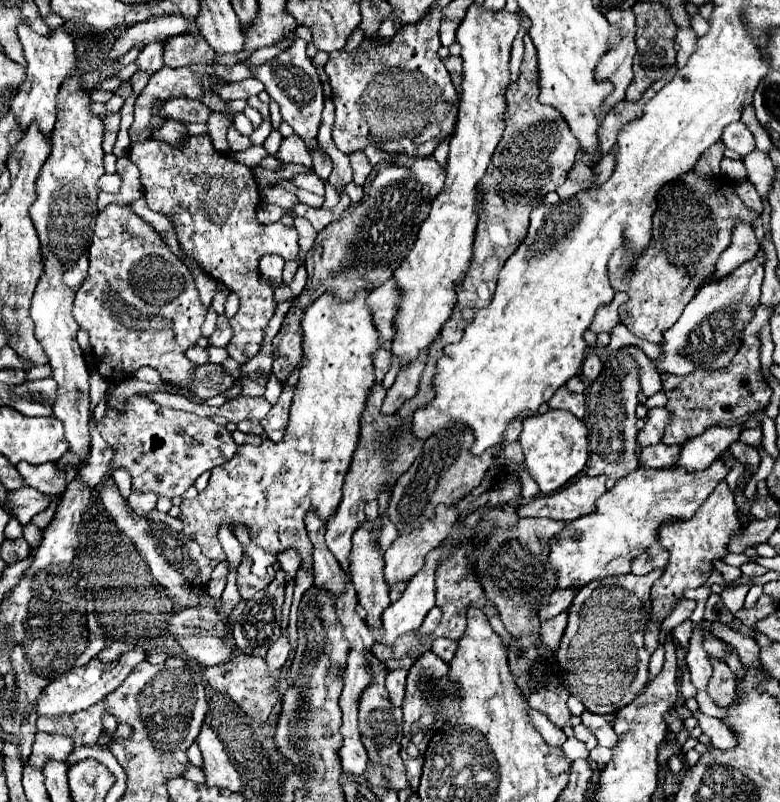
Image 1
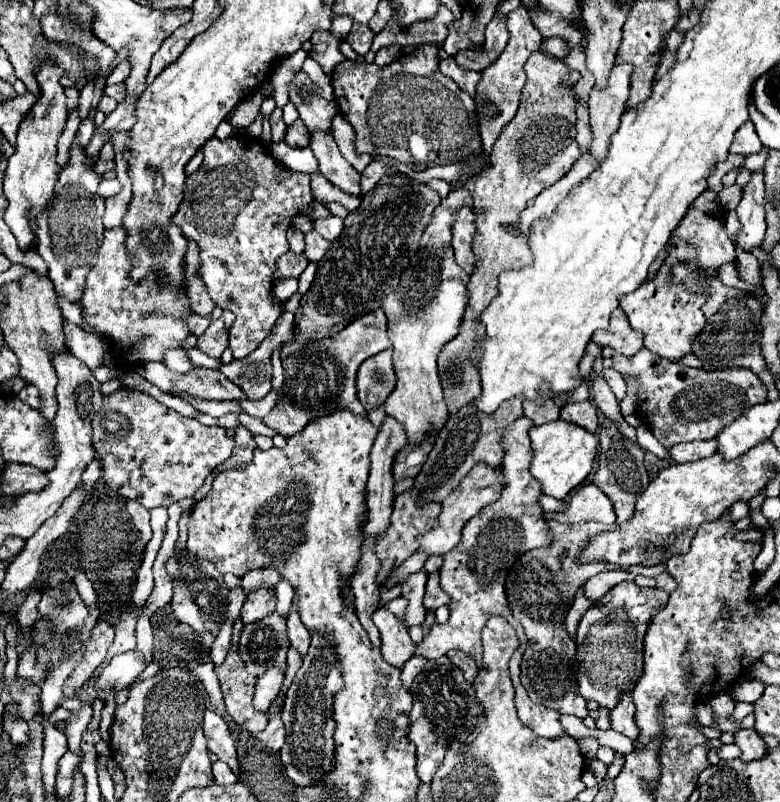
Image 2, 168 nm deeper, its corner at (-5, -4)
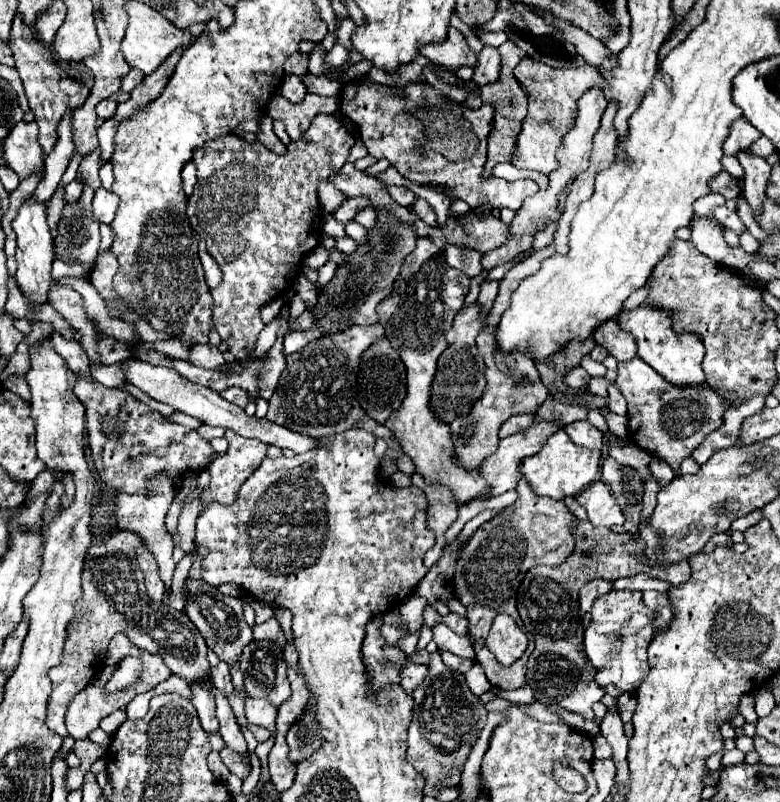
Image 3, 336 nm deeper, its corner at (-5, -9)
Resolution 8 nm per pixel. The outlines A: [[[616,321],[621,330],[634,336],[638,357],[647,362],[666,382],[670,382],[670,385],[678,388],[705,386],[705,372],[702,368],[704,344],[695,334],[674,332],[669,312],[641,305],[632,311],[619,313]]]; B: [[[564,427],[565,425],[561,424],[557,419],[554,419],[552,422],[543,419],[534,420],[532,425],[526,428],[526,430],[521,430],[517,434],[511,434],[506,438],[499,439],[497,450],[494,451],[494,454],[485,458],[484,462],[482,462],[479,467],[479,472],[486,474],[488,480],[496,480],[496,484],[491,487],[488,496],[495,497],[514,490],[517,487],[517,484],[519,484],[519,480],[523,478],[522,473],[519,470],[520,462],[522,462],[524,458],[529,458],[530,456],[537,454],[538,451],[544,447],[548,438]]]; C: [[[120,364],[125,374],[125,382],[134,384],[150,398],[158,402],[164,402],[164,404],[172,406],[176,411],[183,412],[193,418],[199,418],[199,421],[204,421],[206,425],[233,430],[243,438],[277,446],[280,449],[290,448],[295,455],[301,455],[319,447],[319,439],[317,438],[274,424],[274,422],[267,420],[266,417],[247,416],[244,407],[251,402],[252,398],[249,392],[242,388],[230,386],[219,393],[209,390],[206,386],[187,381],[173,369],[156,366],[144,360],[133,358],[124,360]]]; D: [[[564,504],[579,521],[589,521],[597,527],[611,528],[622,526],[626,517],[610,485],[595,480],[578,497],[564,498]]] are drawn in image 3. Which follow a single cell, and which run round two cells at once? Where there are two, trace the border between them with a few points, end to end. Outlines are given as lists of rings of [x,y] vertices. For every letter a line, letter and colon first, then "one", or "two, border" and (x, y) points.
A: one
B: one
C: two, border (219, 395), (231, 401), (243, 409)
D: two, border (578, 497), (578, 501), (585, 507), (587, 520)

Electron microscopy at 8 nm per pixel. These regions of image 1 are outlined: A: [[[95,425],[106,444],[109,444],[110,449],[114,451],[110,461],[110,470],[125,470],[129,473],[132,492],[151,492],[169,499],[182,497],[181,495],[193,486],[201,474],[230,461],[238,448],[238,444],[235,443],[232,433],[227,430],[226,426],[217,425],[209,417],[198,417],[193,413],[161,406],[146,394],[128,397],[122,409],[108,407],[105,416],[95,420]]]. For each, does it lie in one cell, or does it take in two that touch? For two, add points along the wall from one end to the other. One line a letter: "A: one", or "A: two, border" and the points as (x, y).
A: one

